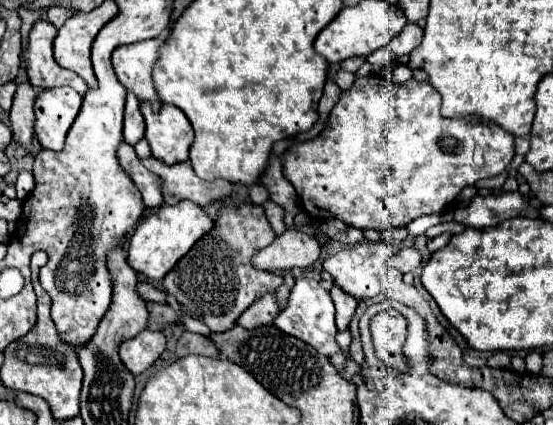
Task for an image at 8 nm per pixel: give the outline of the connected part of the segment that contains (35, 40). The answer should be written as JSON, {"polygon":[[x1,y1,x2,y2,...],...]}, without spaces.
{"polygon":[[41,19,31,29,29,51,25,53,29,81,33,87,41,87,41,89,69,85,79,95,85,95,89,89,87,83,77,73,71,73,69,69,59,67,53,57,55,35,57,35,57,29,47,19]]}

